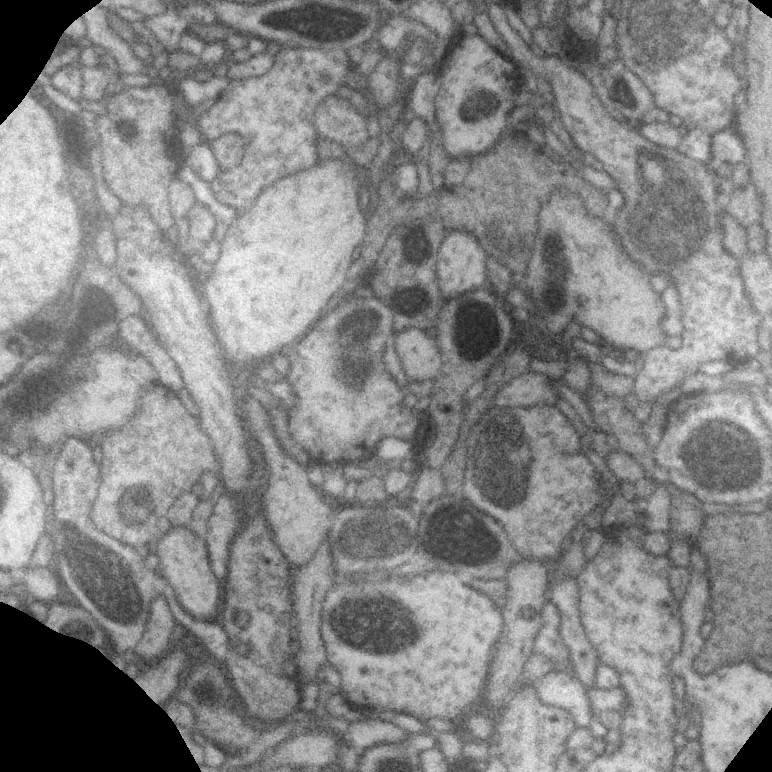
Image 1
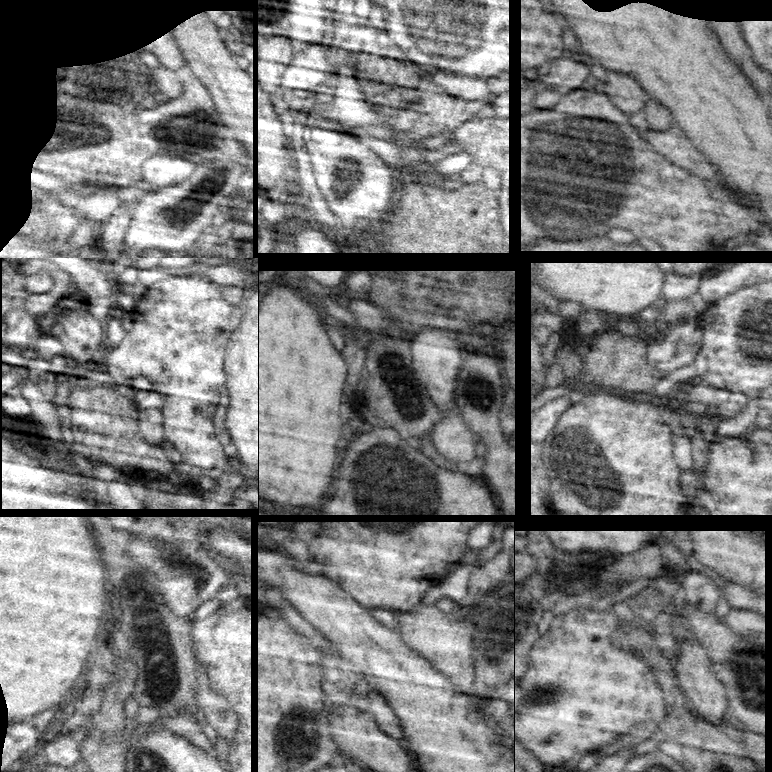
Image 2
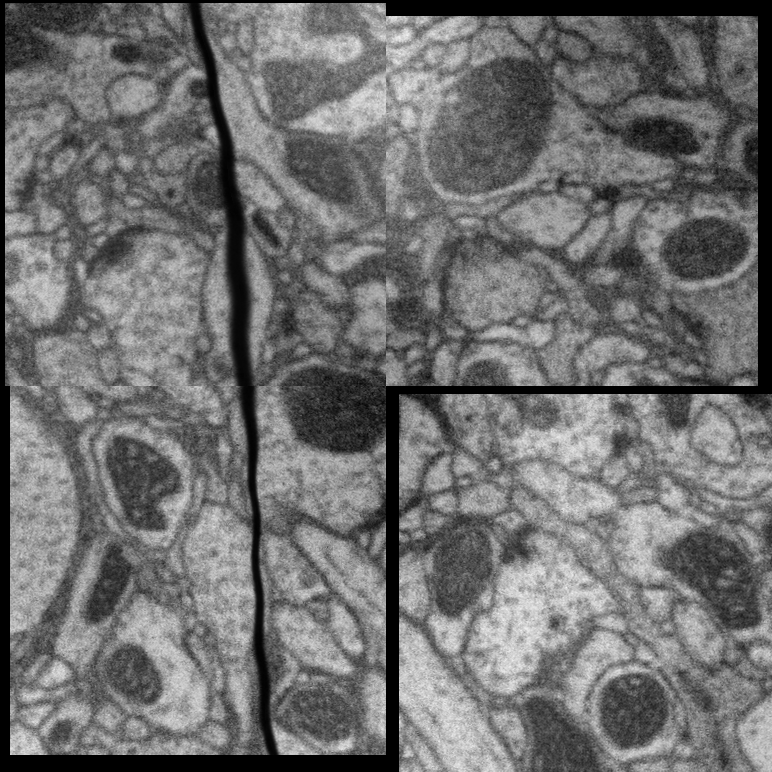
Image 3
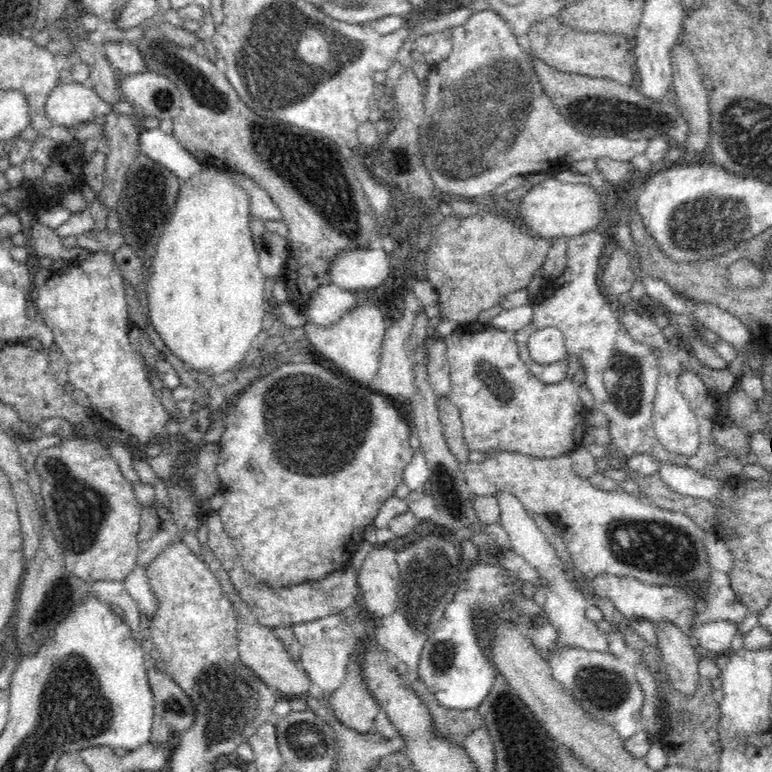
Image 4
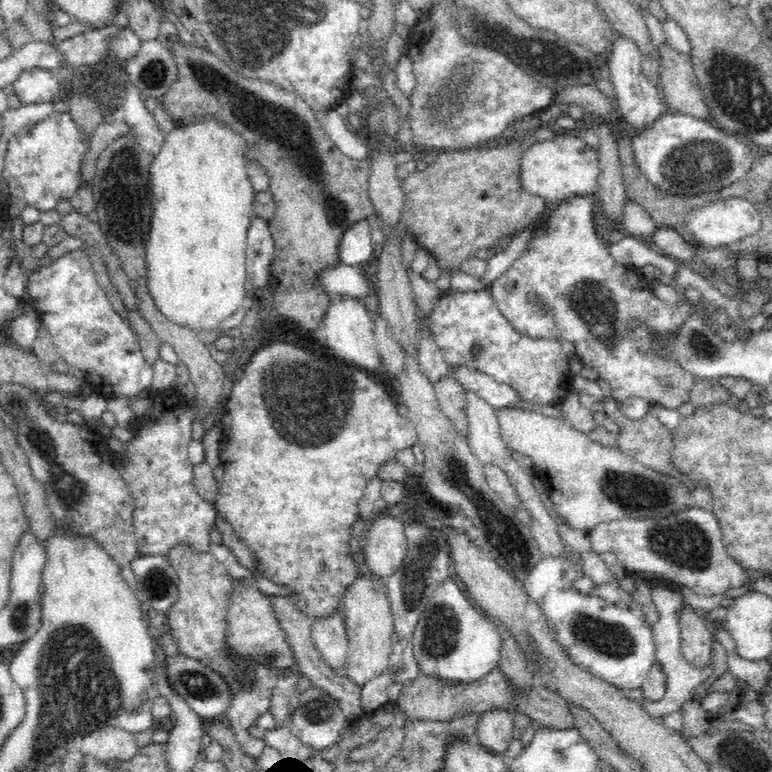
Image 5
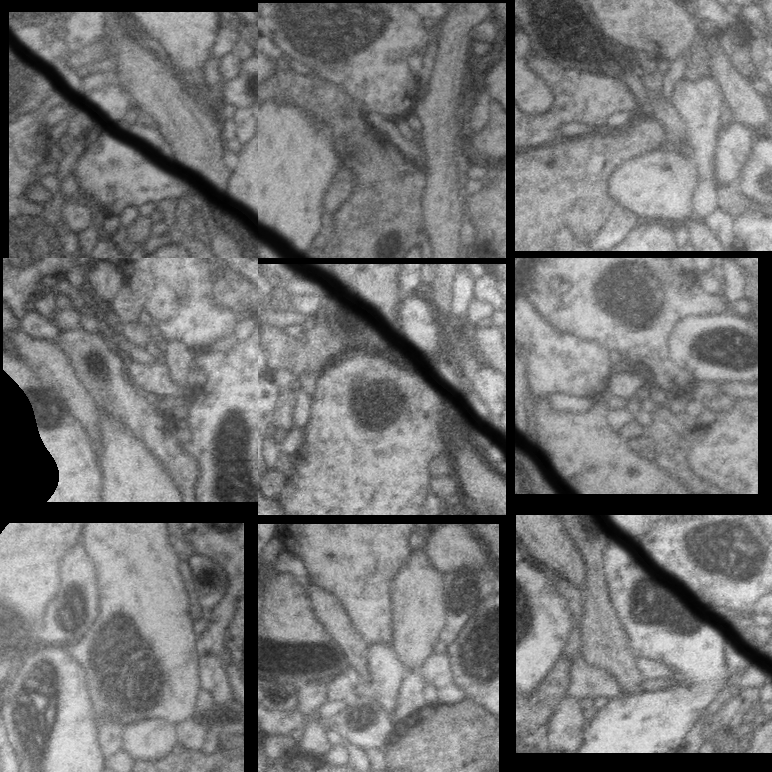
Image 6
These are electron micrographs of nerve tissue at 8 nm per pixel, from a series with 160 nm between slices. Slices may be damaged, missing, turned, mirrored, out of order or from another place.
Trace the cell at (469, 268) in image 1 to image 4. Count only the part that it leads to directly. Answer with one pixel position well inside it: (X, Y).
(355, 344)

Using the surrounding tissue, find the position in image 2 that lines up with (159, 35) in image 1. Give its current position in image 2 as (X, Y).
(51, 314)

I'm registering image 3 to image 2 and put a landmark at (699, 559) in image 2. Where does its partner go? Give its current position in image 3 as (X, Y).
(667, 475)

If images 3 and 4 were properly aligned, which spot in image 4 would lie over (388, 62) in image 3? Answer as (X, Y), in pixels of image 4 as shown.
(377, 54)

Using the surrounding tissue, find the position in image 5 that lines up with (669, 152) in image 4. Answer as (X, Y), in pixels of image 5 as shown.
(648, 108)

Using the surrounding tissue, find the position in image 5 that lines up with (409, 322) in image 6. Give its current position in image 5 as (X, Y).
(357, 291)

